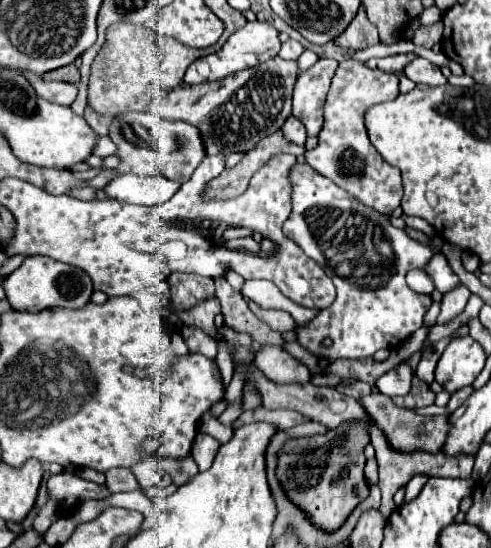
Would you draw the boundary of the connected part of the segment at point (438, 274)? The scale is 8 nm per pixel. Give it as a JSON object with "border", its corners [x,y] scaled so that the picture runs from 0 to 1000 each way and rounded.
{"border":[[[898,460],[886,464],[886,467],[866,482],[862,493],[866,493],[866,500],[882,511],[886,529],[894,529],[898,536],[910,536],[914,529],[923,529],[923,526],[931,526],[931,522],[939,518],[935,504],[919,493],[910,471],[906,471]]]}

